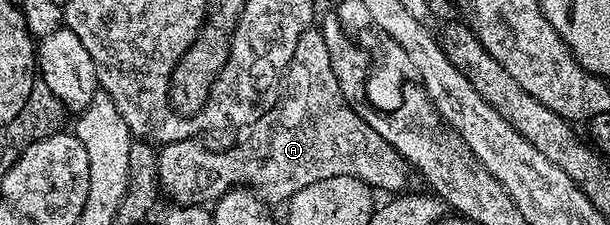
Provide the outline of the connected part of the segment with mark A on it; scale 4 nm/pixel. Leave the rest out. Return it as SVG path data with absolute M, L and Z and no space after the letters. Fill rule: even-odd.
M309 30L298 38L298 46L294 46L292 60L282 81L279 100L262 118L258 118L247 129L245 140L237 142L233 148L225 152L215 152L212 148L200 144L199 139L179 140L173 144L165 144L158 152L158 178L160 191L172 199L176 206L185 204L211 205L233 188L247 186L265 201L281 200L287 202L298 190L302 190L320 179L332 178L334 175L350 175L372 186L384 194L400 194L409 187L408 172L410 165L399 152L365 122L359 111L351 108L342 98L342 90L338 86L338 78L334 78L334 66L330 66L330 50L324 41L324 33L320 30Z

